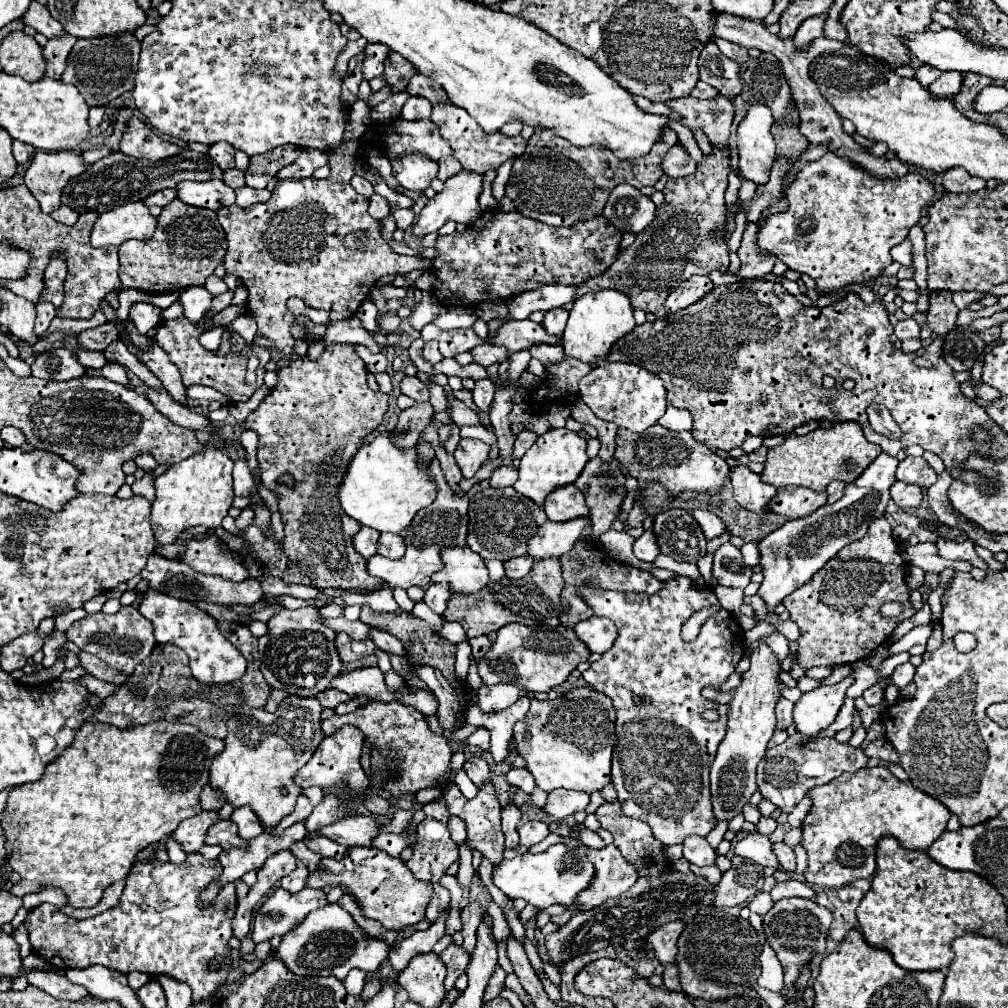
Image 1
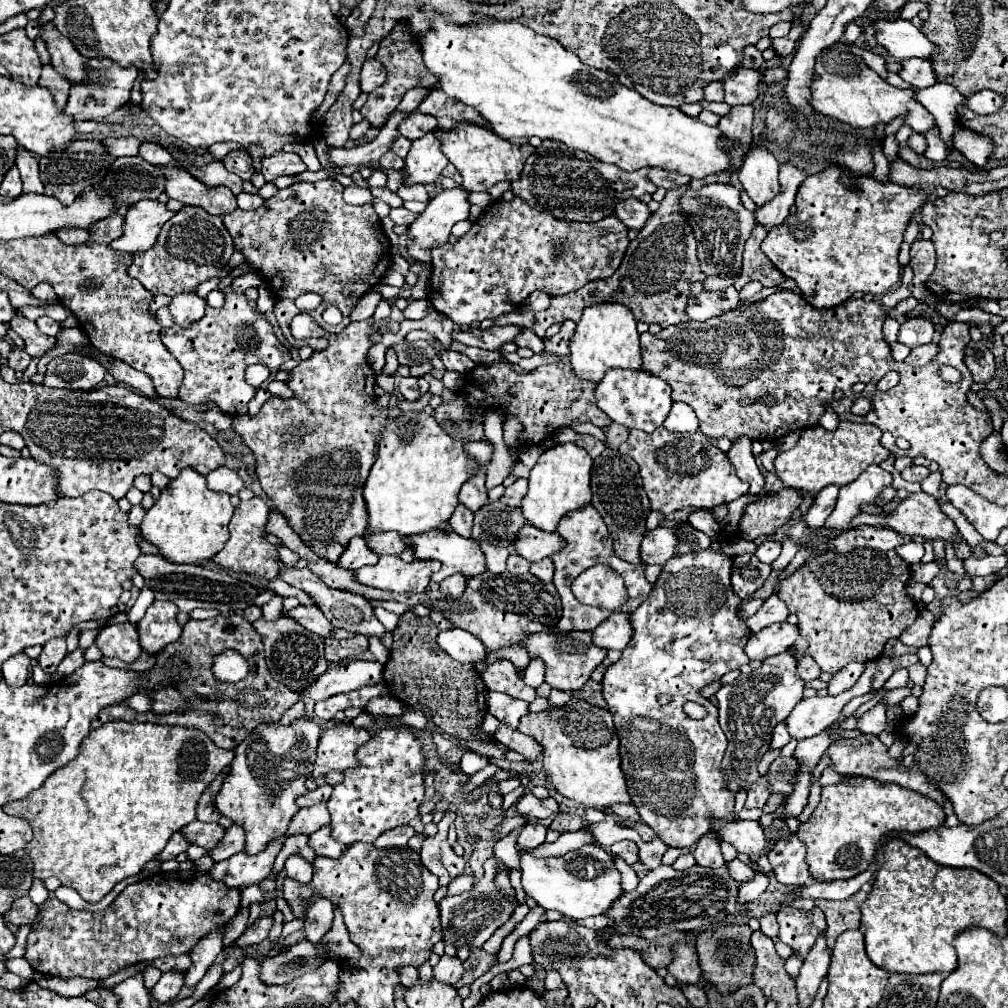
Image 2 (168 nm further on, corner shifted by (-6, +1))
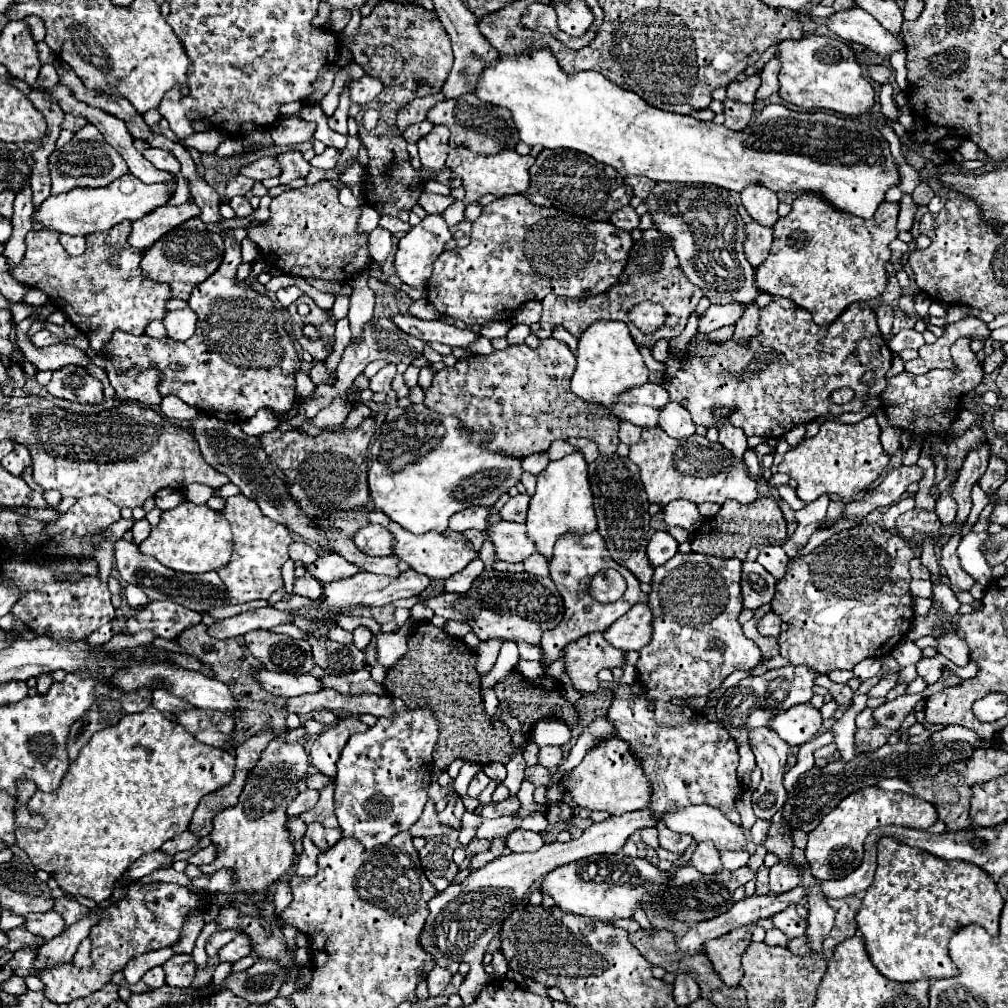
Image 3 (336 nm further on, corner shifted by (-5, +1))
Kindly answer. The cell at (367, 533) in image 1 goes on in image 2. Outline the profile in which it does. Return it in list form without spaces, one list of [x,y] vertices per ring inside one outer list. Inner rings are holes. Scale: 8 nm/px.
[[[354,537],[354,539],[350,539],[350,545],[342,553],[342,557],[338,559],[338,567],[348,569],[348,571],[358,571],[360,567],[376,565],[378,559],[380,557],[368,549],[364,537]]]

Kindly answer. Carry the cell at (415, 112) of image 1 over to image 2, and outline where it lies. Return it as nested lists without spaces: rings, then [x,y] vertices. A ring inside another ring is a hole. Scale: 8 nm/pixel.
[[[414,111],[414,113],[412,113],[410,117],[406,117],[406,119],[400,123],[400,127],[398,127],[398,131],[400,131],[406,139],[410,139],[410,141],[420,139],[420,137],[424,137],[426,133],[436,131],[436,129],[438,129],[436,117],[428,117],[428,115],[424,115],[424,113],[420,113],[420,111]]]

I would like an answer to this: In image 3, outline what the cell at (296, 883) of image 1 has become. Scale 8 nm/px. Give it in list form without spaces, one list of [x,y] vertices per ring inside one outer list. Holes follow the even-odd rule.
[[[303,837],[303,853],[297,857],[295,875],[313,877],[317,873],[317,855],[319,849],[309,841],[309,837]]]

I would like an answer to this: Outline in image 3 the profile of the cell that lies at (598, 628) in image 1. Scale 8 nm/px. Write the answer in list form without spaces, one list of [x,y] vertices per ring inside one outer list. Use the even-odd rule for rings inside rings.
[[[635,605],[625,617],[619,617],[607,631],[603,631],[603,637],[621,651],[639,651],[649,643],[651,619],[653,615],[647,605]]]

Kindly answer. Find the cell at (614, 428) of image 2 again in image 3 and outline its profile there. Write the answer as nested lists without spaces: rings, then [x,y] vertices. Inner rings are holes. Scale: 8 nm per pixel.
[[[621,421],[621,429],[619,429],[619,439],[621,443],[637,443],[639,441],[639,435],[641,435],[641,427],[635,427],[631,425],[629,421]]]

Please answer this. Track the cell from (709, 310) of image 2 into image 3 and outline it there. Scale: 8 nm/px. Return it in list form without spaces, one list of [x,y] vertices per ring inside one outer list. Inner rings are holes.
[[[725,303],[725,305],[709,305],[705,315],[699,319],[699,333],[707,335],[723,325],[731,325],[741,317],[739,303]]]

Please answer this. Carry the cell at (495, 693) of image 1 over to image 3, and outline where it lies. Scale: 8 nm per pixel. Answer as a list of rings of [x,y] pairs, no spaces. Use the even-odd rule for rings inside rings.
[[[573,531],[561,535],[561,539],[555,543],[555,551],[553,551],[553,559],[549,563],[549,569],[551,569],[551,579],[553,583],[557,585],[561,597],[563,597],[563,603],[565,603],[565,615],[563,615],[563,621],[559,623],[559,627],[551,629],[551,631],[545,631],[543,637],[541,637],[541,655],[543,655],[543,663],[553,663],[561,657],[561,649],[569,643],[569,641],[577,641],[579,637],[587,635],[587,633],[593,633],[593,631],[605,631],[613,621],[617,621],[621,615],[625,615],[633,605],[637,603],[647,603],[647,595],[641,591],[641,583],[639,579],[625,567],[621,567],[619,563],[615,563],[605,547],[605,539],[601,537],[599,531],[591,531],[591,533],[585,533],[585,535],[577,535]],[[605,567],[613,567],[617,569],[625,581],[627,581],[627,591],[625,595],[611,603],[611,605],[601,605],[597,601],[593,601],[585,587],[589,581],[583,581],[583,579],[589,579],[593,577],[593,573],[597,573],[599,569],[605,569]]]

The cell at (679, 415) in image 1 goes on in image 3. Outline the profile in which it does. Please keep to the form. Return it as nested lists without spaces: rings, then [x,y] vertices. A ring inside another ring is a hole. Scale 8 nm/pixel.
[[[669,401],[665,405],[665,409],[661,411],[659,427],[669,437],[675,437],[675,439],[683,439],[683,437],[689,437],[689,435],[695,433],[695,423],[691,421],[689,411],[675,401]]]

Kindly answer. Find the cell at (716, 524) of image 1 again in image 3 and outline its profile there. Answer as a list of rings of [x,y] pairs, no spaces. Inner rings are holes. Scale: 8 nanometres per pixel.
[[[677,499],[663,509],[663,519],[667,525],[679,525],[687,531],[697,531],[703,523],[703,515],[697,511],[697,505],[685,499]]]

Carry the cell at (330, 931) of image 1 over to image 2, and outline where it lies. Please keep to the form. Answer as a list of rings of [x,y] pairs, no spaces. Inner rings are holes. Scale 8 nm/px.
[[[300,941],[300,943],[284,949],[276,957],[258,959],[258,963],[260,963],[258,979],[266,981],[268,985],[282,985],[282,983],[290,983],[292,979],[296,979],[308,971],[316,971],[322,963],[316,959],[318,947],[322,947],[328,953],[328,947],[322,943],[314,945],[310,941]]]

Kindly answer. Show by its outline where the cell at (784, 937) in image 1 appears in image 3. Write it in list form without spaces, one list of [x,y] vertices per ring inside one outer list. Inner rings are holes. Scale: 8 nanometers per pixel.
[[[789,907],[789,909],[773,915],[771,919],[773,919],[773,925],[787,935],[787,939],[803,937],[805,931],[807,931],[807,919],[801,917],[801,915],[795,911],[795,907]]]

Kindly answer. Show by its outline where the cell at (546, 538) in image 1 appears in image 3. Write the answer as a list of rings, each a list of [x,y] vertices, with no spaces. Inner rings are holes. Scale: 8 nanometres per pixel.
[[[499,521],[497,525],[489,527],[489,535],[491,535],[491,541],[495,543],[497,559],[501,561],[507,561],[507,563],[525,561],[529,555],[537,551],[535,543],[525,533],[525,525],[521,523]]]

